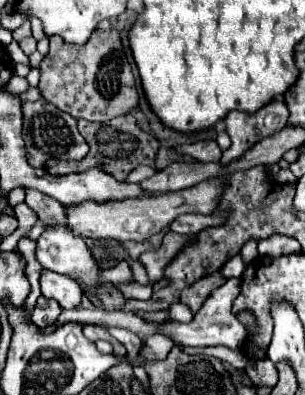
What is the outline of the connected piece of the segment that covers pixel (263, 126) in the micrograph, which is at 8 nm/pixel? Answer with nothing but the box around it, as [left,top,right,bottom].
[222,98,288,164]

